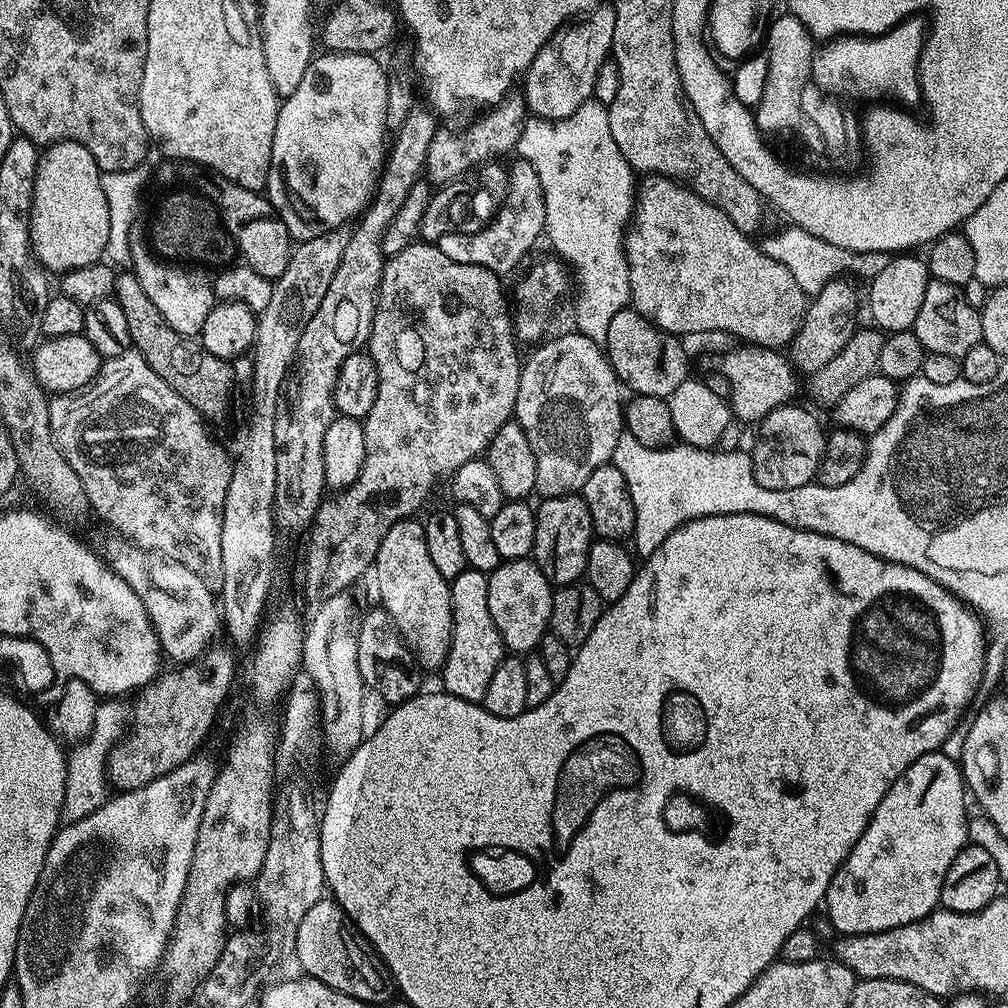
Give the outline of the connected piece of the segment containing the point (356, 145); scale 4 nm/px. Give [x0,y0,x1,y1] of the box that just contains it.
[266,52,388,242]

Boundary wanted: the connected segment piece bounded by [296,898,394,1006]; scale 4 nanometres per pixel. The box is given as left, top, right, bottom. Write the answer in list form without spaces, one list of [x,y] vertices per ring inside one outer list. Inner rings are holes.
[[[331,898],[315,902],[303,915],[298,927],[296,952],[301,973],[305,977],[322,982],[347,996],[358,998],[369,1006],[384,1006],[393,999],[394,985],[388,969],[384,967],[371,944],[354,931],[348,915]]]

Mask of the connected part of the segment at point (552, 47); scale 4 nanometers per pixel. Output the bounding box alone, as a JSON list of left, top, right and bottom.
[522,3,616,120]

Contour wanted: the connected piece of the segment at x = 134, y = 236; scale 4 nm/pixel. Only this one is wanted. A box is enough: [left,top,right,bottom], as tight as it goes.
[130,230,218,337]

